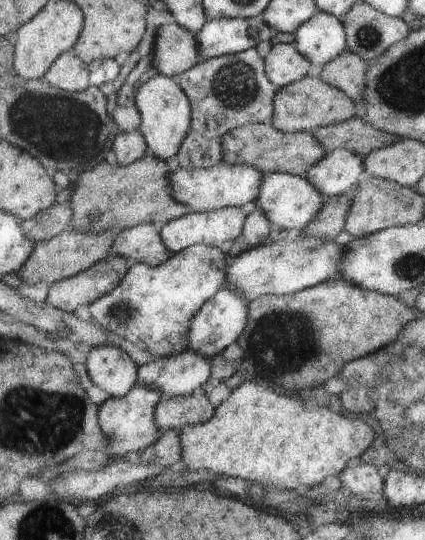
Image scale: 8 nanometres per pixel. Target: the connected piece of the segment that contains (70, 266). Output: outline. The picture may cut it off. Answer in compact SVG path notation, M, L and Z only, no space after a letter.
M147 153L142 159L127 166L108 163L98 164L92 169L83 171L78 175L77 183L70 195L73 218L68 230L58 237L38 242L33 255L17 273L27 286L34 286L40 282L50 285L74 277L80 272L96 264L106 261L112 255L112 247L116 233L124 229L132 229L140 224L167 224L193 211L187 205L180 203L169 189L169 165L162 158Z

